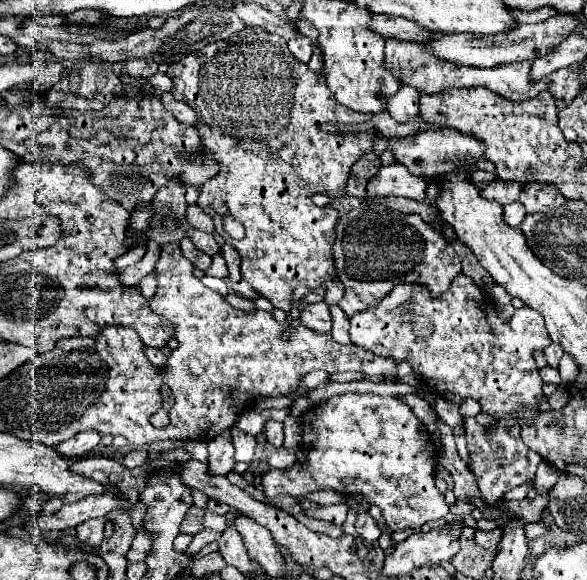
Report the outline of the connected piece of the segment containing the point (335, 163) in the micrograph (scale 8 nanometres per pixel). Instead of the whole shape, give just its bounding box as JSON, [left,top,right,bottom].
[166,28,372,314]

